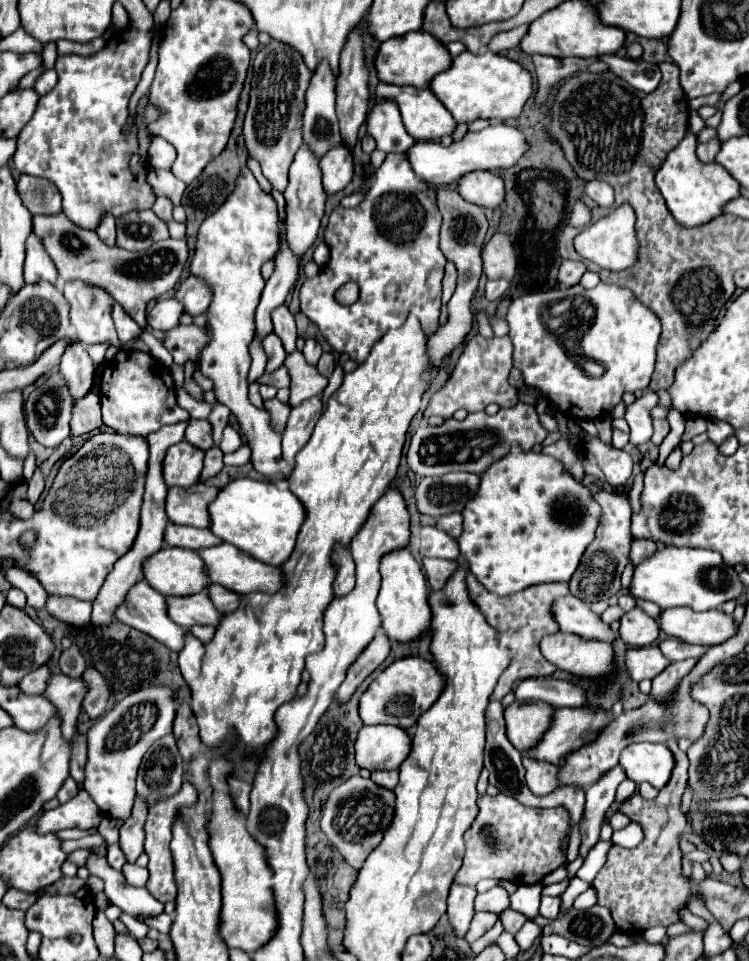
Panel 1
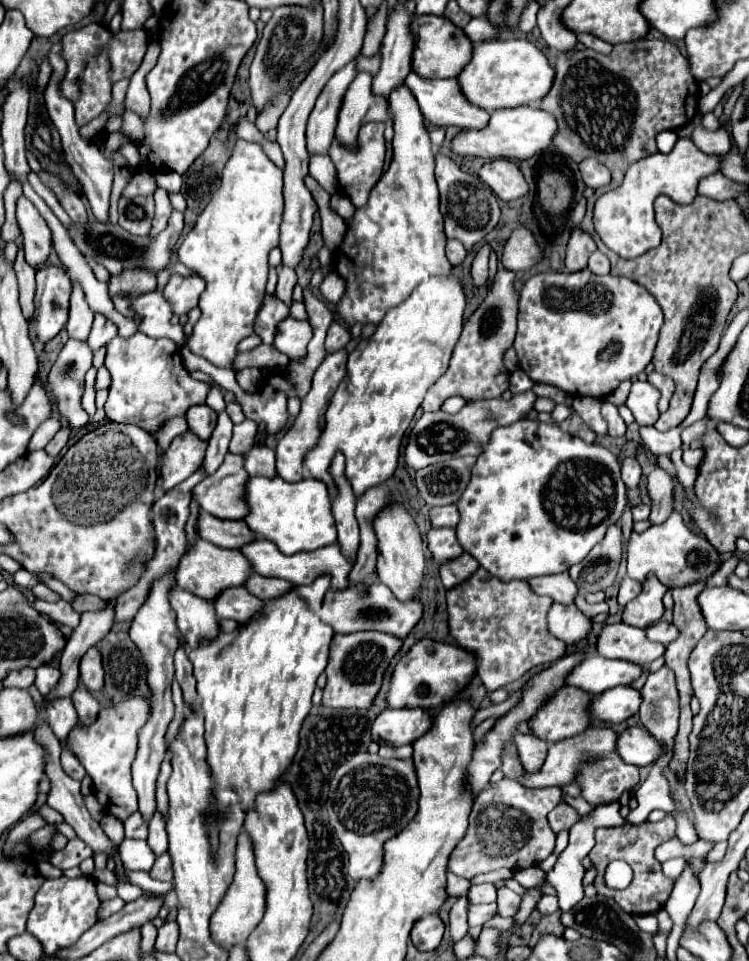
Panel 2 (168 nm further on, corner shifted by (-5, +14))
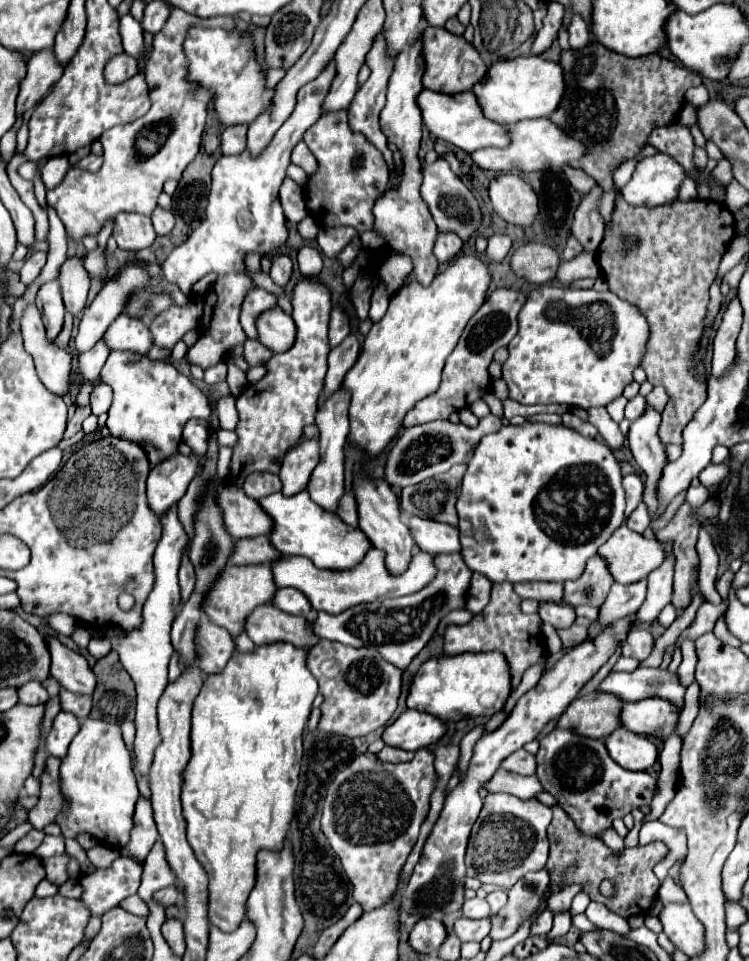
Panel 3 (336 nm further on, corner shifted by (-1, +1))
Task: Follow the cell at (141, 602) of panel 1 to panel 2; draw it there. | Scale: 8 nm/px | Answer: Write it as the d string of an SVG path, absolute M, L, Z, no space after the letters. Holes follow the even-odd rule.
M179 587L169 591L169 603L177 613L177 629L191 649L197 647L201 637L211 639L219 633L219 619L215 615L213 603Z

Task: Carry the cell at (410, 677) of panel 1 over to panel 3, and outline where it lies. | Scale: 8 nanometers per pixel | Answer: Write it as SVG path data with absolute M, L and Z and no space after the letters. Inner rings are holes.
M467 652L427 660L411 682L407 708L429 712L445 722L479 718L479 716L493 716L495 712L499 712L501 706L505 706L509 694L511 694L511 674L505 656L501 652L485 652L485 654Z

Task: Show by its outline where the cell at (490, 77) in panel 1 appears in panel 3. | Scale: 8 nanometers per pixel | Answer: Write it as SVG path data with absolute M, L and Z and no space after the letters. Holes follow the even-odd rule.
M539 56L499 60L489 68L485 80L473 86L473 92L489 120L503 126L513 126L525 118L541 118L553 114L565 94L565 80L559 62L543 60Z

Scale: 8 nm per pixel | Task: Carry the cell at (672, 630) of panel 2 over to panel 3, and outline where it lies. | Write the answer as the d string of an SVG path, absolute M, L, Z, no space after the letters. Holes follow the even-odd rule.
M635 628L629 632L629 636L625 638L623 642L623 648L621 648L621 656L629 656L629 658L635 658L635 660L645 660L651 650L653 650L653 636L643 630L643 628Z

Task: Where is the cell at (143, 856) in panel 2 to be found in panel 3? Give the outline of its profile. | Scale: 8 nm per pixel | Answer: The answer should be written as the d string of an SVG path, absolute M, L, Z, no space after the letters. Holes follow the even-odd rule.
M87 718L79 730L79 734L73 738L69 746L69 754L61 762L59 770L61 778L61 792L65 794L65 800L69 808L57 816L57 824L61 828L61 834L65 838L77 838L79 834L89 834L97 842L105 842L117 848L123 848L129 842L129 832L133 828L133 812L135 812L135 802L139 798L137 782L131 770L131 760L127 746L123 746L123 736L121 728L115 724L107 724L105 720L91 720Z

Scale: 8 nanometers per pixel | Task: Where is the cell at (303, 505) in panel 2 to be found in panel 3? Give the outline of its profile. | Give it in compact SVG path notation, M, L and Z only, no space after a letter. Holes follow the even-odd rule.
M303 490L295 496L285 498L281 492L271 494L259 500L265 512L275 520L273 532L269 534L271 544L285 556L305 556L317 568L325 570L349 570L361 562L361 558L373 548L363 530L353 530L353 526L345 524L337 514L329 514L329 510L321 510L311 498L309 492Z

